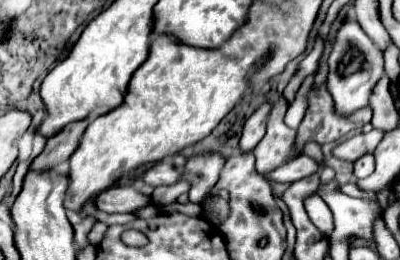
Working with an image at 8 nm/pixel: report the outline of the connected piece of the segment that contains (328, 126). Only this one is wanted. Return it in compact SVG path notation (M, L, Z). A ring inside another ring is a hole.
M323 84L319 90L311 88L309 92L309 108L307 114L297 130L295 138L295 152L299 156L299 150L305 146L305 142L317 142L327 144L335 142L347 132L355 128L363 128L371 120L371 108L357 110L355 114L343 118L335 114L331 94L327 94L327 86Z

